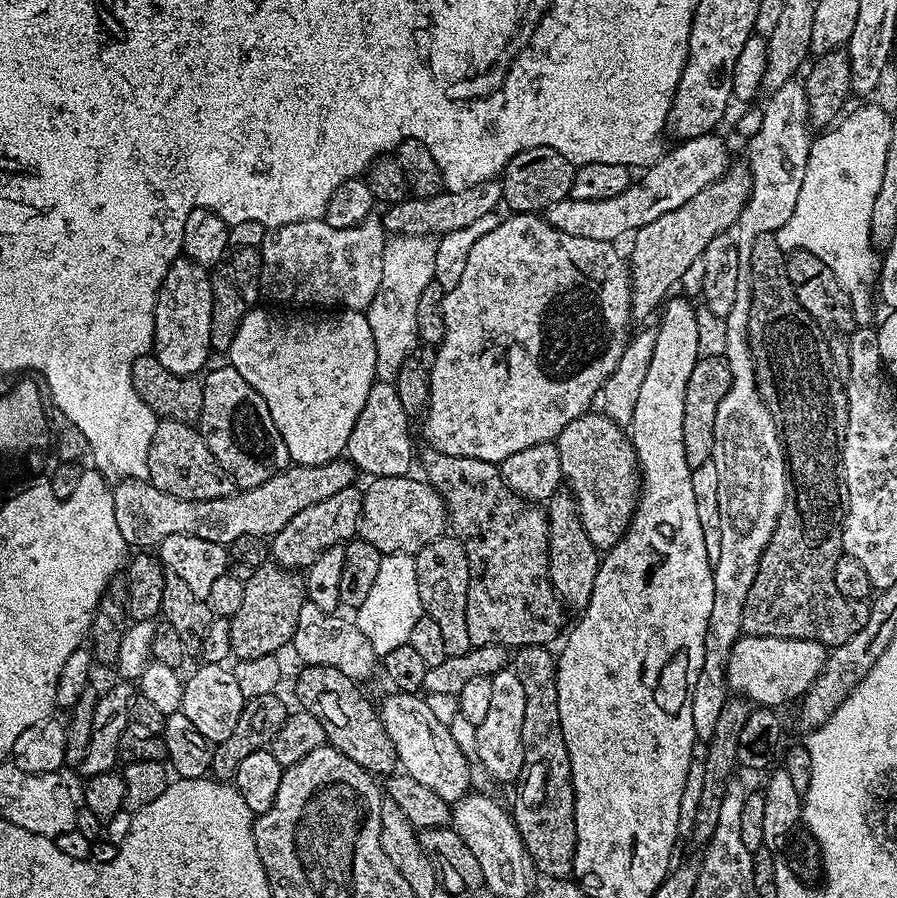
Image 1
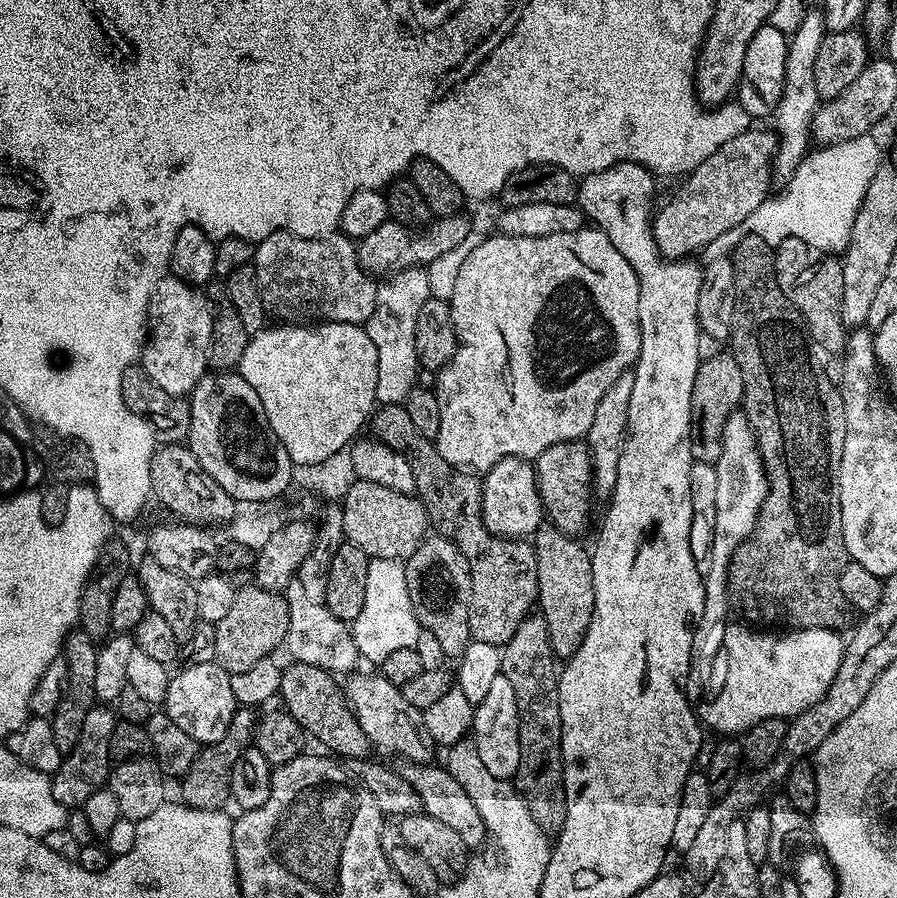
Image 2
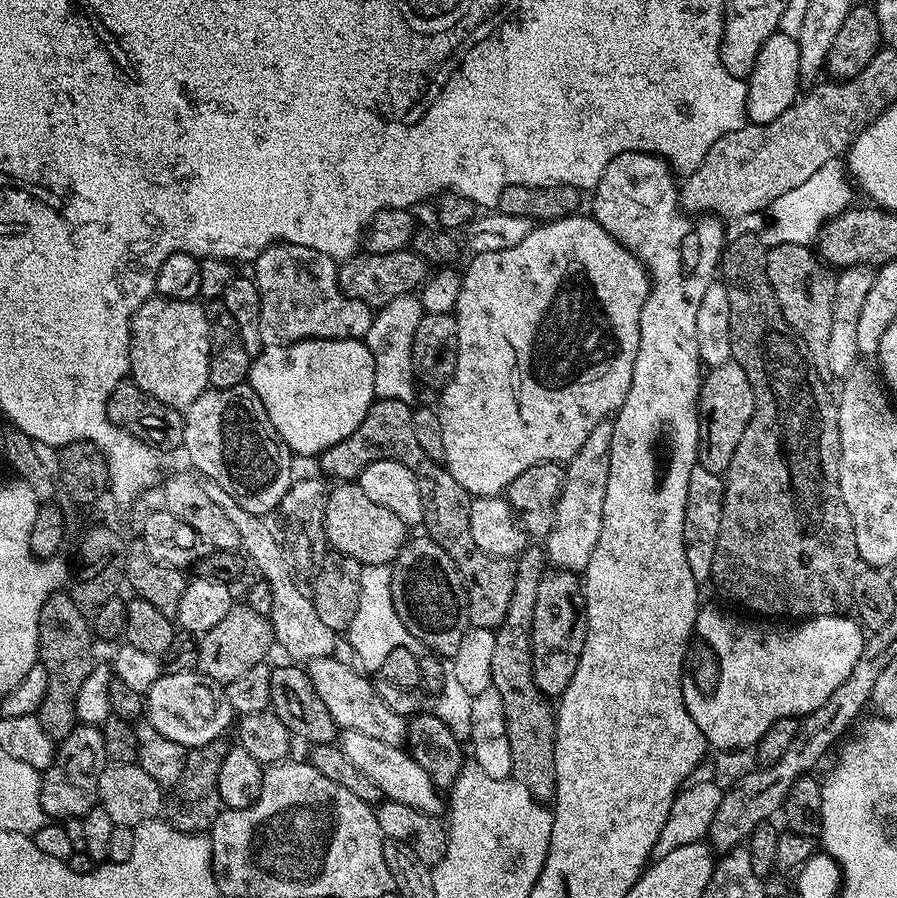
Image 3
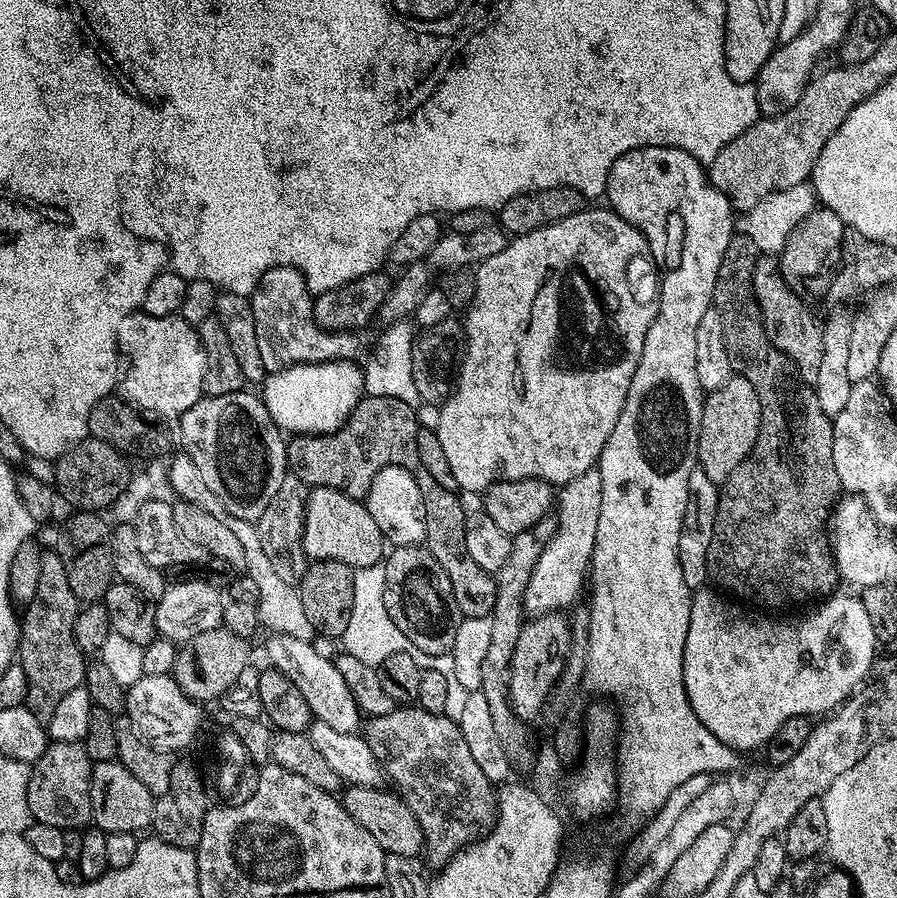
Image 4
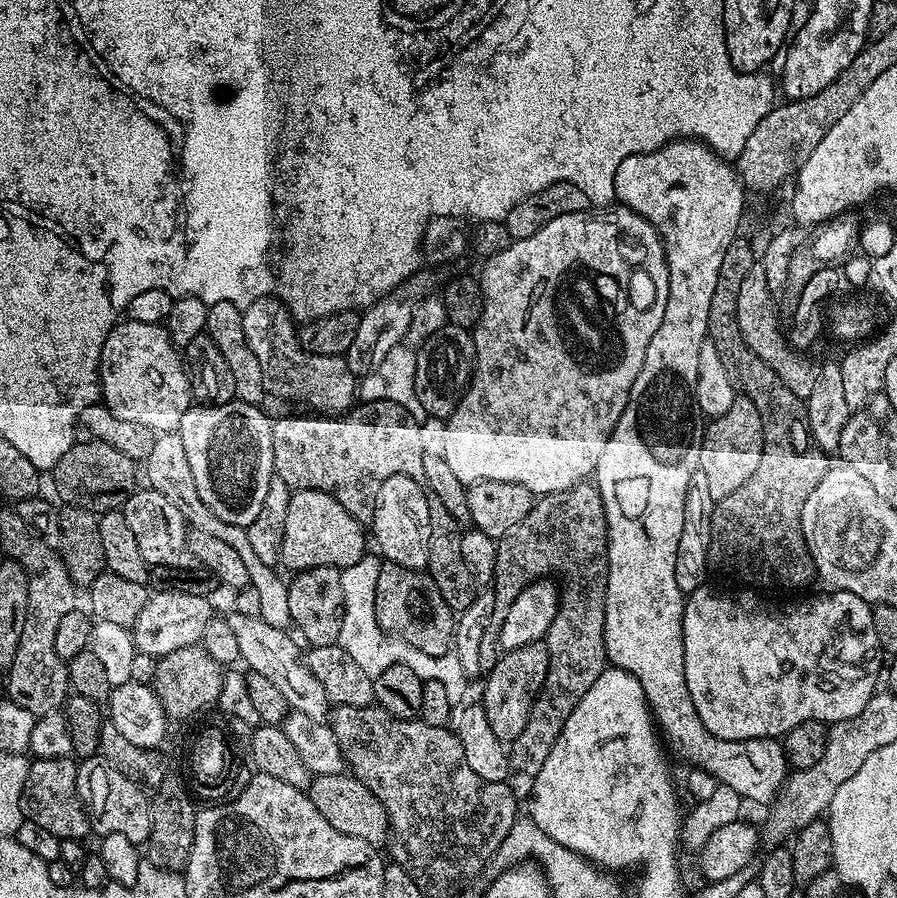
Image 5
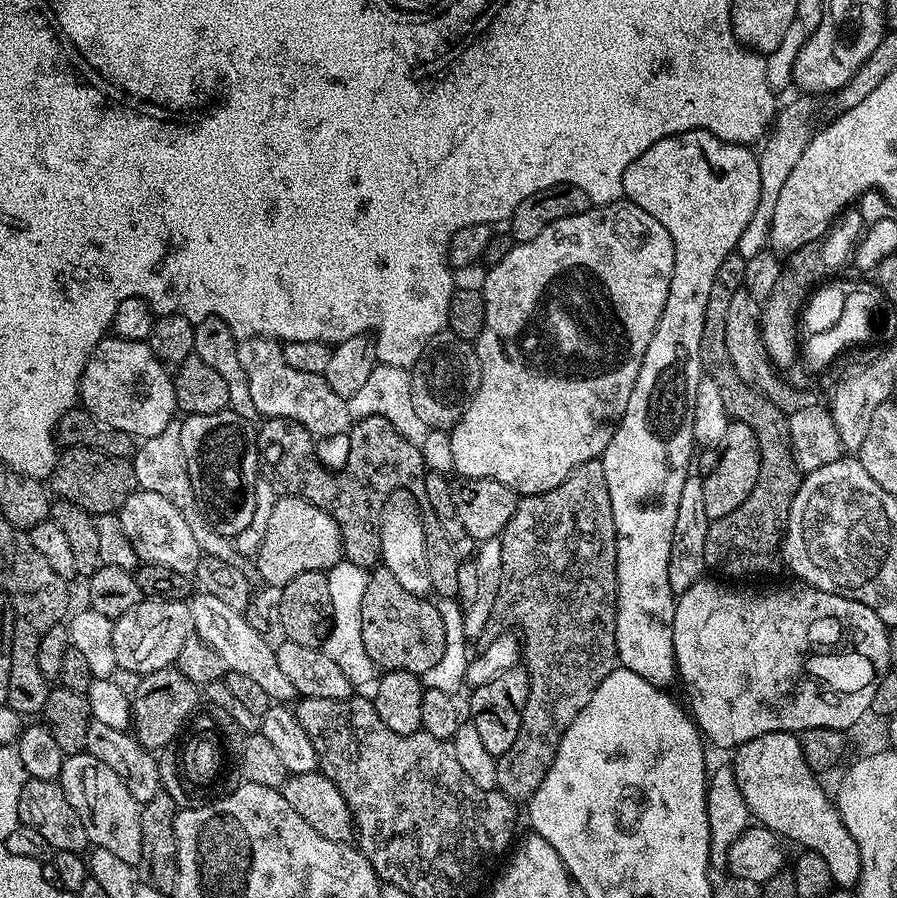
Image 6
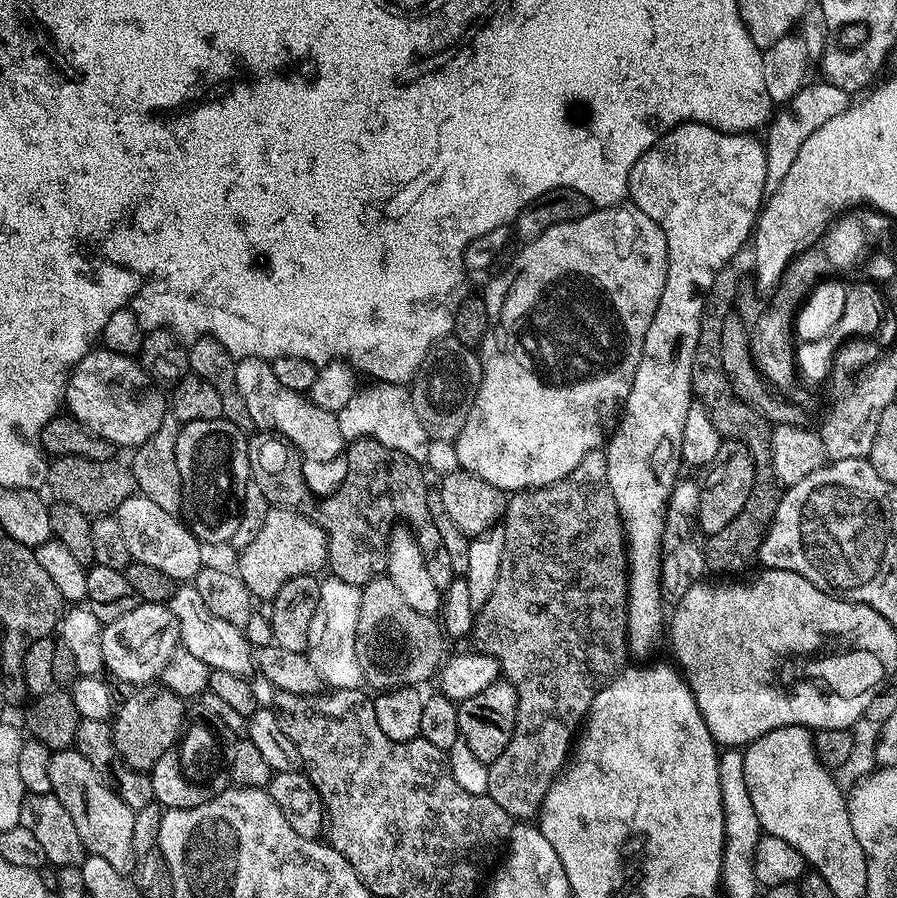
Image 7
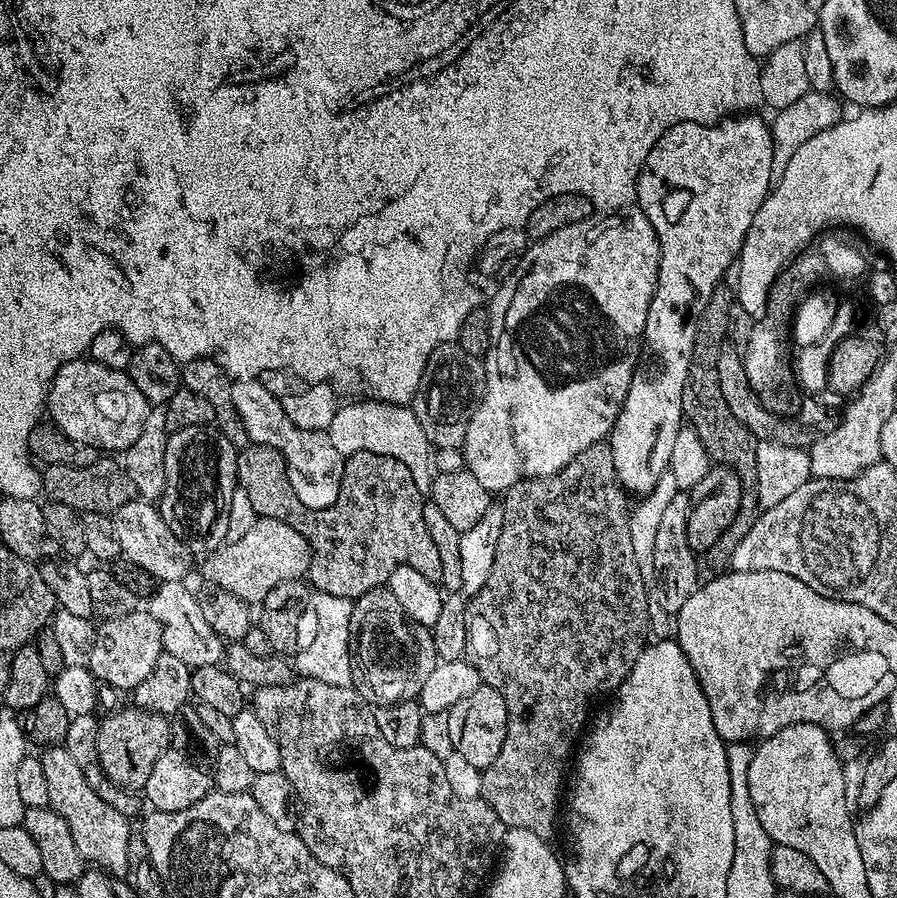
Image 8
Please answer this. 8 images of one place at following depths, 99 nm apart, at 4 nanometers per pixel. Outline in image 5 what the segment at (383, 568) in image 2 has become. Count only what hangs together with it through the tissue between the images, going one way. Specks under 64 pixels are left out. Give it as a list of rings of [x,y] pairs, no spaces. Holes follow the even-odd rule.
[[[365,554],[358,562],[354,562],[354,566],[341,571],[344,617],[342,618],[342,630],[338,641],[340,647],[344,648],[346,654],[350,654],[350,658],[354,658],[354,662],[358,662],[358,666],[362,666],[362,670],[366,670],[366,674],[370,677],[375,678],[378,674],[382,674],[382,670],[386,670],[386,666],[405,664],[410,666],[410,670],[414,670],[414,674],[418,674],[420,680],[442,682],[442,686],[446,686],[448,697],[467,697],[470,692],[468,689],[470,677],[462,670],[455,654],[447,656],[422,654],[422,650],[410,646],[410,642],[399,640],[396,636],[389,636],[381,628],[374,606],[374,594],[378,586],[381,563],[382,560],[379,555]]]

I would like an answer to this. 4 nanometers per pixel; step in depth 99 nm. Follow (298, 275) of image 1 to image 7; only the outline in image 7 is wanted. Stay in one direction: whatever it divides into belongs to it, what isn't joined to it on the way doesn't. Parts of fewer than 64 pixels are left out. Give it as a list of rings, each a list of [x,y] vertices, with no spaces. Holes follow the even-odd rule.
[[[240,358],[236,360],[236,381],[238,394],[242,394],[242,402],[246,402],[246,411],[250,418],[254,418],[256,428],[261,432],[271,432],[277,437],[288,441],[300,458],[307,464],[320,464],[322,466],[334,461],[345,451],[346,441],[342,438],[342,430],[338,430],[338,418],[335,412],[327,412],[312,404],[311,399],[294,390],[283,388],[274,376],[271,363],[266,360]]]

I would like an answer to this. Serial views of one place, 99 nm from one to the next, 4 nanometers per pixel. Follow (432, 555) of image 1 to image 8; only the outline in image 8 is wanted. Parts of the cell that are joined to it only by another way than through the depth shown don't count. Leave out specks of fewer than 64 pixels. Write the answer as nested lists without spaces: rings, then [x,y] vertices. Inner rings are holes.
[[[387,586],[371,588],[353,603],[350,634],[352,670],[355,679],[364,683],[363,691],[369,704],[397,704],[399,700],[419,697],[426,678],[438,663],[432,629],[414,622]]]

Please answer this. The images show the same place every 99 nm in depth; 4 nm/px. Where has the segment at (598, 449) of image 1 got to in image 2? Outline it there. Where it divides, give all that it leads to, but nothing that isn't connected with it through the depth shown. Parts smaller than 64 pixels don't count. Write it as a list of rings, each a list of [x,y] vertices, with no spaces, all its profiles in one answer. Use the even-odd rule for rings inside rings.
[[[580,440],[558,442],[540,456],[535,457],[536,485],[540,491],[540,501],[544,504],[544,515],[557,528],[569,534],[580,534],[588,520],[592,508],[592,456],[587,443]]]

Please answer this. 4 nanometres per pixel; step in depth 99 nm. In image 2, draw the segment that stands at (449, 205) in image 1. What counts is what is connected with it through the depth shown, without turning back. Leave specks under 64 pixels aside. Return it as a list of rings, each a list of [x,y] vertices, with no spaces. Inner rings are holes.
[[[464,214],[439,217],[423,230],[415,230],[411,225],[389,218],[357,243],[359,264],[372,276],[389,276],[404,269],[427,266],[439,255],[446,254],[446,250],[458,246],[458,242],[462,242],[462,238],[473,230],[474,224]]]

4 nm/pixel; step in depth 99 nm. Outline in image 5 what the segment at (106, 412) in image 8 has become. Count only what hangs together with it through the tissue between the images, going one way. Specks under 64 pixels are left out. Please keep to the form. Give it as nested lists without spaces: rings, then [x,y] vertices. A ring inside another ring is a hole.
[[[124,318],[110,330],[100,355],[102,402],[125,422],[138,422],[151,432],[175,432],[182,414],[193,407],[194,384],[181,349],[168,337],[167,327]]]

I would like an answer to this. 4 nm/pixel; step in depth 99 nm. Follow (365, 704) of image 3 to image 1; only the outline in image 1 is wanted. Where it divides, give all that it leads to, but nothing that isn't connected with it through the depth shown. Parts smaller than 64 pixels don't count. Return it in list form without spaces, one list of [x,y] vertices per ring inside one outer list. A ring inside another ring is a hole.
[[[399,690],[391,694],[393,696],[385,698],[384,705],[379,705],[378,711],[382,726],[386,726],[386,734],[390,734],[390,742],[394,742],[396,759],[402,772],[422,782],[446,801],[455,802],[468,795],[472,780],[469,757],[458,747],[451,727],[438,720],[435,707],[423,695]]]

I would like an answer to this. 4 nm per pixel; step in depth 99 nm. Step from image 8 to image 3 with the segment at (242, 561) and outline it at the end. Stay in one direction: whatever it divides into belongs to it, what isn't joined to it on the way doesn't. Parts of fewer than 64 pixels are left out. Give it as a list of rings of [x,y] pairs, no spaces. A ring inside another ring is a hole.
[[[340,482],[336,485],[337,488],[333,487],[328,493],[324,511],[324,529],[329,549],[350,558],[358,558],[363,565],[391,565],[406,539],[406,525],[402,517],[386,506],[378,506],[378,502],[370,502],[370,498],[362,494],[359,483]]]

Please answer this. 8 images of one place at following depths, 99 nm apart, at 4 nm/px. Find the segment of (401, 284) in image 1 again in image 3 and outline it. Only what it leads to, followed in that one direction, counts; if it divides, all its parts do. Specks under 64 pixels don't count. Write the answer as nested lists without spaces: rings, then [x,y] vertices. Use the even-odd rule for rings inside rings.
[[[409,294],[395,297],[373,315],[366,343],[370,354],[374,354],[374,390],[379,399],[397,400],[409,405],[415,401],[418,381],[412,370],[412,347],[414,330],[418,330],[418,322],[422,322],[424,314],[419,295]]]

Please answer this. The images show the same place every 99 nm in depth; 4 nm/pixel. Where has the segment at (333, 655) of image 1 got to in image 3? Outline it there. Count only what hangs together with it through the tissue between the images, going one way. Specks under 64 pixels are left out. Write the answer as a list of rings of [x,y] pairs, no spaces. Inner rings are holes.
[[[204,480],[203,485],[210,499],[217,506],[222,506],[226,510],[230,522],[234,522],[235,528],[240,531],[240,538],[247,555],[251,559],[252,556],[256,559],[256,564],[260,567],[259,575],[270,586],[272,595],[270,619],[272,634],[278,648],[288,655],[285,657],[296,662],[307,662],[333,655],[337,651],[335,648],[338,634],[334,630],[330,630],[330,626],[326,626],[326,622],[322,622],[322,618],[318,618],[318,610],[314,610],[311,595],[302,590],[301,585],[294,582],[290,566],[286,566],[281,541],[278,539],[277,533],[276,536],[272,533],[271,526],[267,524],[269,521],[263,516],[255,516],[242,510],[242,506],[238,506],[234,502],[234,498],[230,498],[230,494],[226,494],[226,490],[222,490],[222,486],[218,486],[213,480]]]

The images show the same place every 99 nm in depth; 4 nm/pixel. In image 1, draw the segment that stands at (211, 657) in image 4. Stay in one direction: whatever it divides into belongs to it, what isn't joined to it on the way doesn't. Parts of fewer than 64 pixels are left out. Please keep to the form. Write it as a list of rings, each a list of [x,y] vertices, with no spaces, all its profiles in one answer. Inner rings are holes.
[[[275,563],[254,568],[249,581],[242,590],[242,607],[227,621],[228,644],[236,660],[262,658],[279,653],[279,648],[288,648],[298,626],[298,614],[306,602],[304,577],[299,571],[281,568]]]

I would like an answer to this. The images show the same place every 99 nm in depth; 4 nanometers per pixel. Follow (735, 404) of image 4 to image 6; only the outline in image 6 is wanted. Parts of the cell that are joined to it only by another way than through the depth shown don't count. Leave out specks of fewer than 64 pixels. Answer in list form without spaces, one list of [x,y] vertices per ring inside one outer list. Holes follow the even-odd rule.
[[[729,423],[726,434],[722,434],[719,442],[703,455],[702,491],[706,514],[709,521],[726,518],[726,514],[734,514],[734,510],[738,510],[738,506],[750,497],[750,492],[758,481],[760,446],[755,430],[744,423]]]

